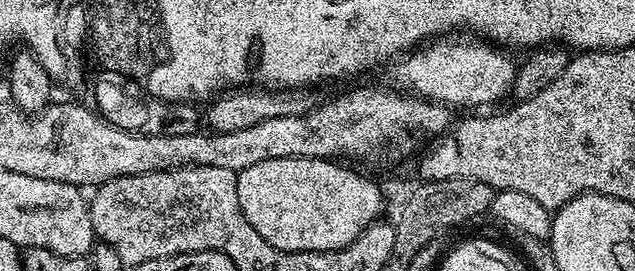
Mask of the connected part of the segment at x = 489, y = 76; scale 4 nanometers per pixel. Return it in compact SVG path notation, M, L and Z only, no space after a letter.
M466 34L435 38L397 61L398 73L393 83L403 92L424 96L438 104L478 110L481 104L494 104L511 95L516 61L509 55L513 56L485 39L471 38Z

